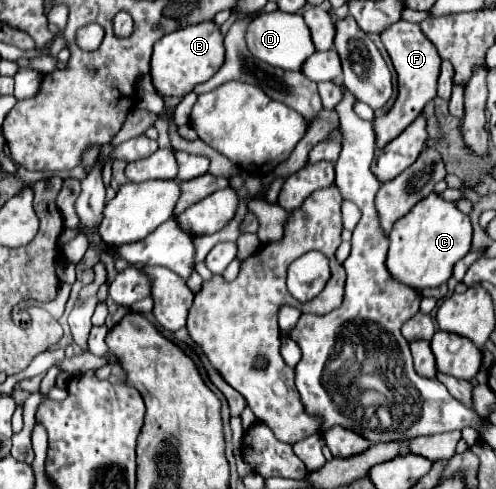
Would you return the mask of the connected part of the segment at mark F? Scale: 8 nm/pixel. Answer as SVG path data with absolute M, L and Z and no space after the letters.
M399 20L397 24L389 26L383 34L381 40L391 56L391 62L397 70L397 84L399 84L399 96L393 104L393 108L389 110L389 114L385 114L383 118L375 118L375 132L377 132L377 146L385 146L389 144L393 138L397 138L411 122L415 122L415 118L421 114L423 106L433 100L437 96L437 76L439 76L439 64L441 58L437 54L437 48L433 46L433 42L423 34L423 30L419 28L419 24L415 22L407 22L407 20Z

